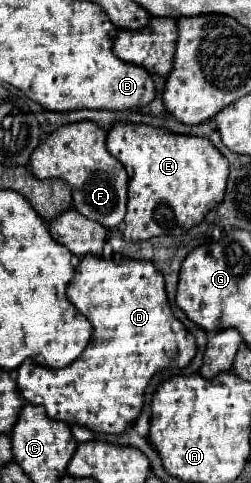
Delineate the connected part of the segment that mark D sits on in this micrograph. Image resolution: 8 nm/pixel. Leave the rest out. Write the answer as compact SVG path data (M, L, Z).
M88 254L80 260L66 294L74 308L94 324L94 332L84 350L84 358L80 356L70 366L60 370L42 368L34 362L24 362L16 370L18 390L26 402L44 406L46 414L52 420L66 422L70 426L78 424L92 432L122 434L138 420L144 406L144 394L152 376L166 368L186 368L196 354L196 340L172 314L162 274L150 262L130 258L126 262L114 262Z

